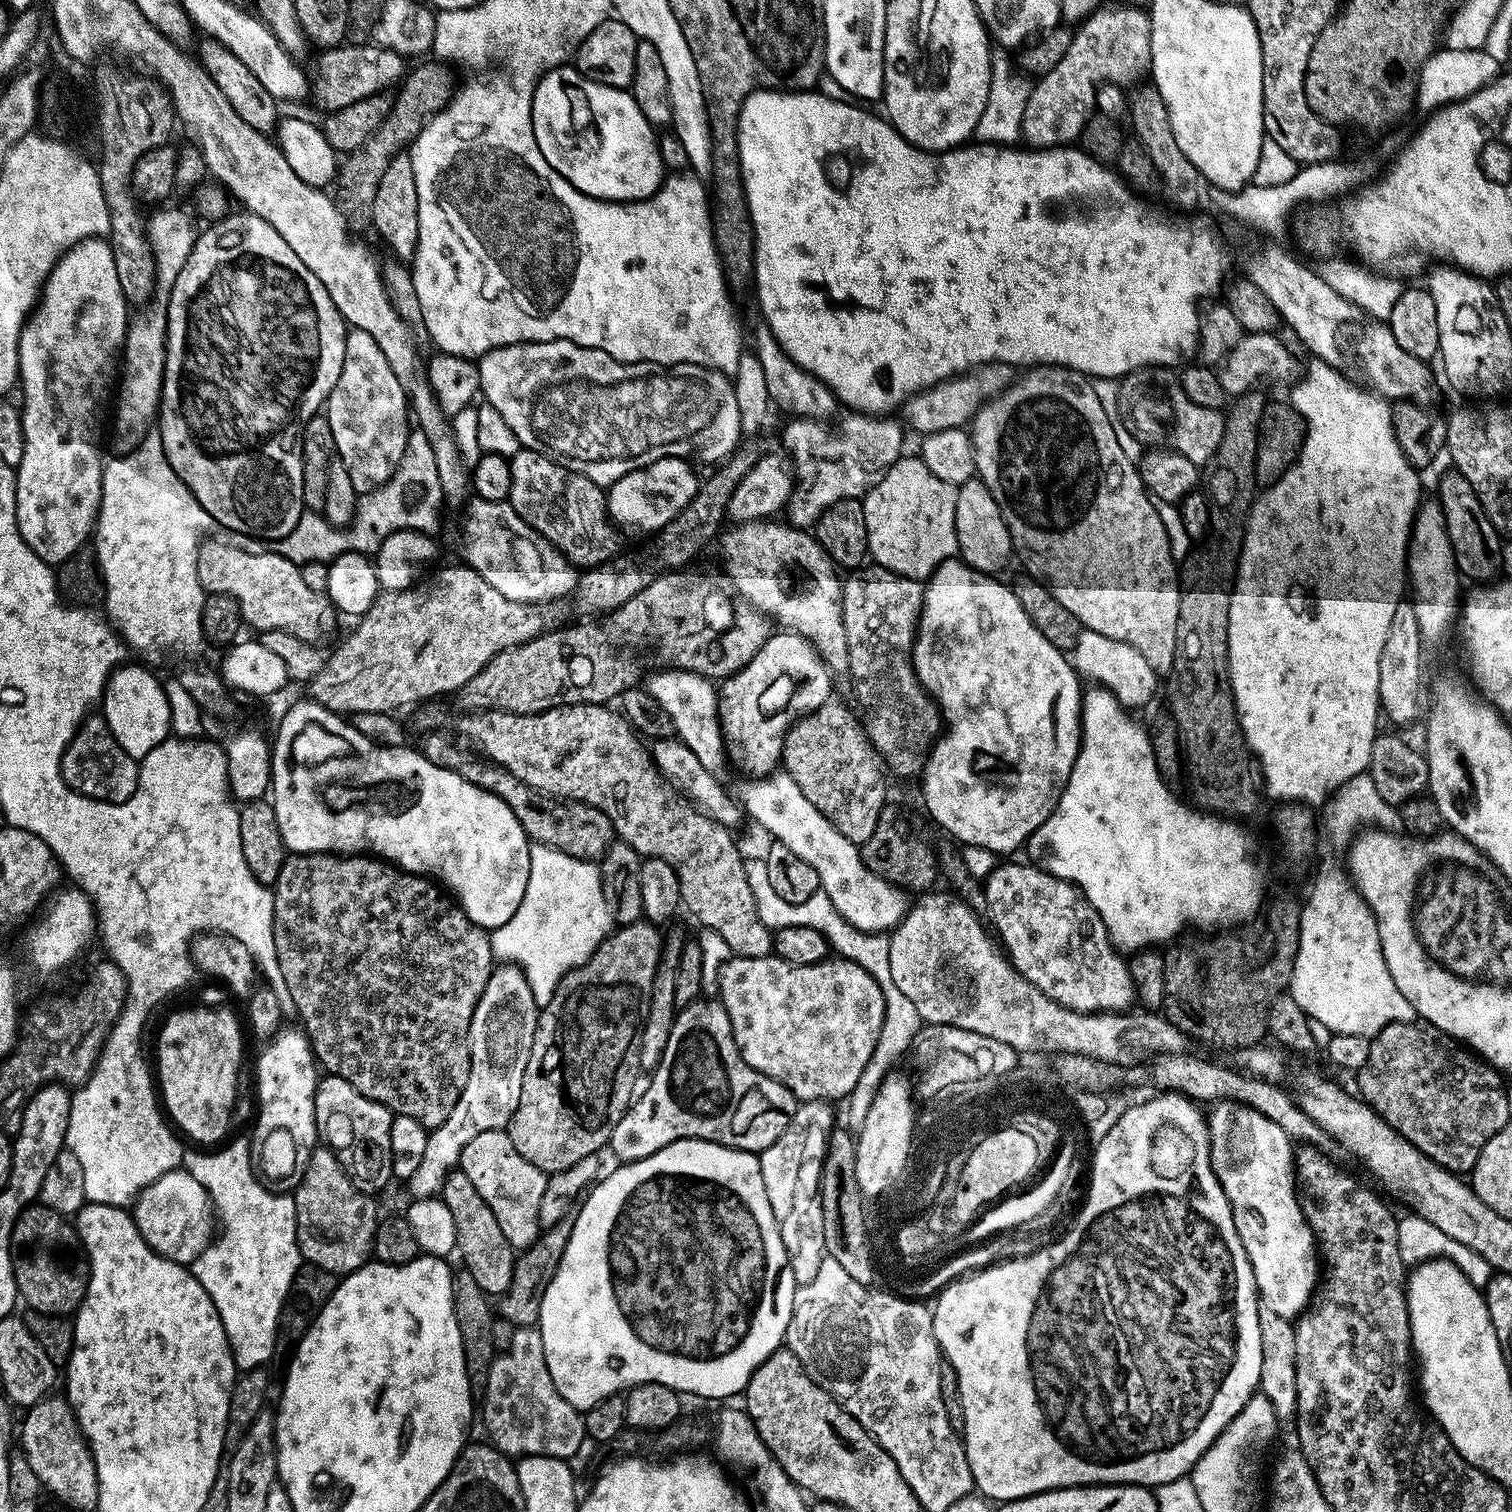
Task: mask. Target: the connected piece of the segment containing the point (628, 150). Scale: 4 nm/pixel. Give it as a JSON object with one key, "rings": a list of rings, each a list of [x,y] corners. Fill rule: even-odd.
{"rings":[[[561,66],[554,68],[551,72],[546,72],[537,79],[536,88],[532,92],[532,125],[534,126],[534,138],[538,142],[538,150],[542,150],[542,158],[546,158],[546,162],[550,162],[550,166],[554,166],[554,170],[558,170],[558,174],[562,174],[562,178],[570,181],[579,192],[584,193],[585,197],[609,202],[647,200],[660,189],[660,185],[665,179],[666,169],[664,163],[660,160],[660,145],[657,133],[652,133],[655,132],[653,125],[649,124],[647,118],[642,114],[642,110],[638,110],[631,91],[602,86],[598,82],[587,80],[582,73],[576,71],[575,67]]]}

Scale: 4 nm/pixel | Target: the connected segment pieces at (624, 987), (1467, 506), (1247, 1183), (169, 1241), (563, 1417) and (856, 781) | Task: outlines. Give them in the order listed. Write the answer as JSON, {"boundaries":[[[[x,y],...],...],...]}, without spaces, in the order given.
{"boundaries":[[[[647,922],[639,924],[625,924],[617,927],[615,931],[604,937],[604,941],[599,944],[589,960],[584,964],[579,964],[577,968],[571,968],[558,982],[554,994],[548,1004],[539,1009],[536,1018],[536,1029],[534,1030],[534,1046],[530,1050],[530,1058],[526,1066],[526,1074],[522,1078],[522,1094],[518,1098],[518,1106],[512,1115],[512,1121],[506,1129],[510,1142],[514,1142],[514,1150],[530,1162],[539,1172],[551,1174],[561,1172],[569,1166],[574,1166],[574,1162],[582,1162],[582,1158],[595,1156],[601,1150],[600,1147],[607,1145],[612,1139],[614,1126],[628,1111],[636,1088],[636,1075],[642,1072],[640,1067],[640,1043],[642,1042],[642,1030],[644,1029],[644,1019],[648,1017],[650,1010],[650,998],[652,997],[652,987],[654,986],[654,974],[660,961],[660,949],[662,947],[662,936],[657,925]]],[[[1448,470],[1440,480],[1440,497],[1438,503],[1444,511],[1444,529],[1448,532],[1448,540],[1456,555],[1456,567],[1461,577],[1468,576],[1472,582],[1488,582],[1500,568],[1504,560],[1504,552],[1500,549],[1501,533],[1492,524],[1490,516],[1483,508],[1483,500],[1466,482],[1461,472]]],[[[1221,1100],[1215,1105],[1216,1108],[1207,1117],[1208,1122],[1208,1153],[1212,1159],[1212,1169],[1218,1178],[1218,1182],[1224,1188],[1226,1198],[1232,1204],[1232,1217],[1234,1218],[1234,1226],[1238,1230],[1238,1238],[1242,1242],[1242,1246],[1246,1250],[1246,1254],[1252,1263],[1254,1270],[1254,1278],[1256,1279],[1256,1291],[1262,1301],[1263,1307],[1274,1310],[1274,1314],[1282,1314],[1289,1318],[1299,1317],[1300,1313],[1306,1308],[1314,1294],[1314,1289],[1318,1284],[1318,1260],[1314,1255],[1314,1237],[1312,1228],[1306,1222],[1304,1211],[1300,1209],[1300,1201],[1298,1199],[1298,1189],[1296,1186],[1296,1177],[1294,1175],[1294,1144],[1293,1141],[1284,1133],[1282,1126],[1278,1126],[1278,1122],[1272,1122],[1266,1114],[1262,1114],[1258,1110],[1251,1108],[1249,1104],[1240,1104],[1236,1100]]],[[[186,1170],[162,1174],[162,1178],[140,1189],[131,1214],[144,1241],[175,1264],[190,1266],[208,1249],[214,1236],[214,1209],[208,1191]]],[[[539,1327],[517,1328],[514,1342],[497,1355],[492,1361],[486,1386],[482,1390],[484,1396],[484,1424],[488,1427],[487,1439],[509,1458],[522,1456],[553,1456],[567,1461],[574,1454],[585,1438],[584,1417],[554,1386],[554,1378],[550,1378],[550,1370],[546,1366],[546,1350],[542,1346],[542,1334]]],[[[830,698],[818,706],[818,710],[797,720],[784,735],[782,768],[787,776],[798,782],[798,790],[810,798],[812,805],[843,836],[850,838],[852,844],[862,846],[870,834],[874,834],[878,814],[886,803],[885,773],[857,715],[836,699]]]]}

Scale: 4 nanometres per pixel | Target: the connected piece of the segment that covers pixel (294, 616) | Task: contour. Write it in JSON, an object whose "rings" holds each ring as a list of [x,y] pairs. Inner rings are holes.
{"rings":[[[227,539],[208,540],[201,543],[198,550],[198,582],[204,587],[205,593],[230,594],[238,602],[240,607],[240,619],[245,625],[248,624],[260,632],[270,630],[286,630],[306,642],[319,645],[336,628],[338,613],[332,606],[332,601],[323,592],[310,590],[306,582],[302,582],[300,566],[287,561],[274,553],[248,554],[228,544]]]}

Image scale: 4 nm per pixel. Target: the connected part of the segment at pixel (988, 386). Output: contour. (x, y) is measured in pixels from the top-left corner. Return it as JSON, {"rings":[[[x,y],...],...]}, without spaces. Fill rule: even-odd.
{"rings":[[[981,364],[980,367],[973,368],[967,374],[944,380],[935,387],[928,388],[927,391],[920,392],[917,396],[912,396],[902,406],[905,420],[903,423],[909,429],[912,427],[914,431],[920,432],[919,434],[964,428],[985,404],[995,400],[1000,393],[1008,391],[1014,383],[1014,376],[1008,372],[1011,371],[1009,365],[1006,364]]]}

